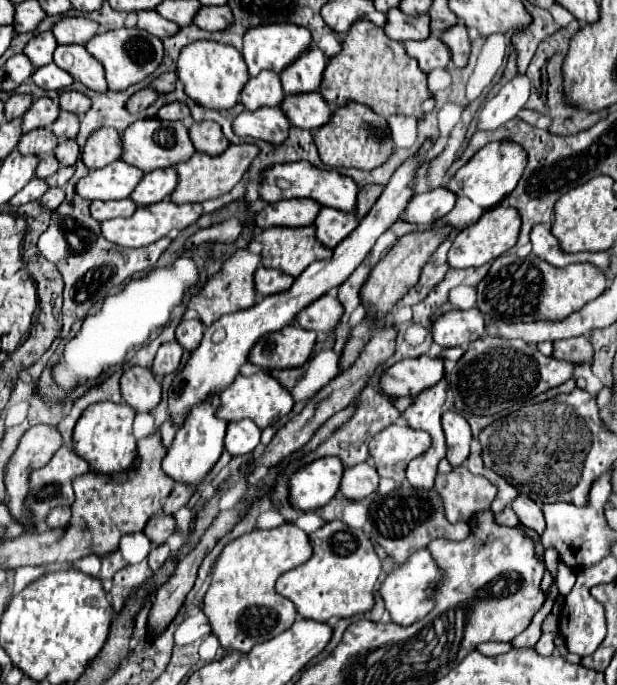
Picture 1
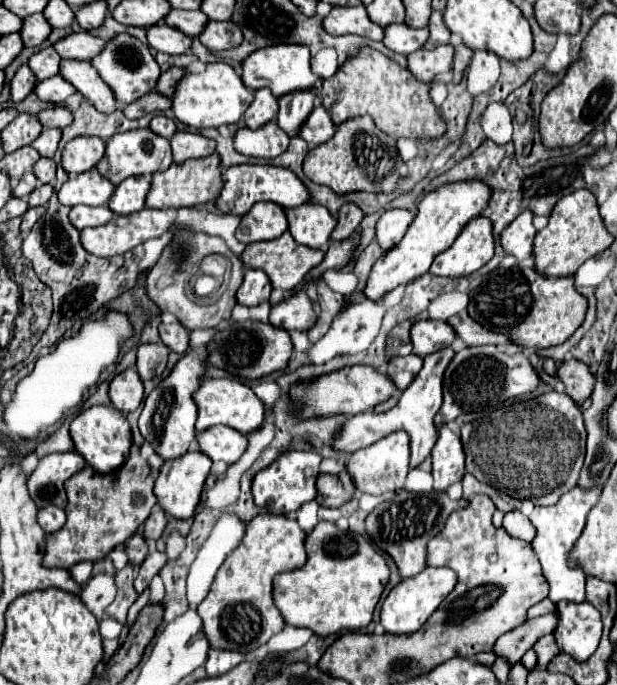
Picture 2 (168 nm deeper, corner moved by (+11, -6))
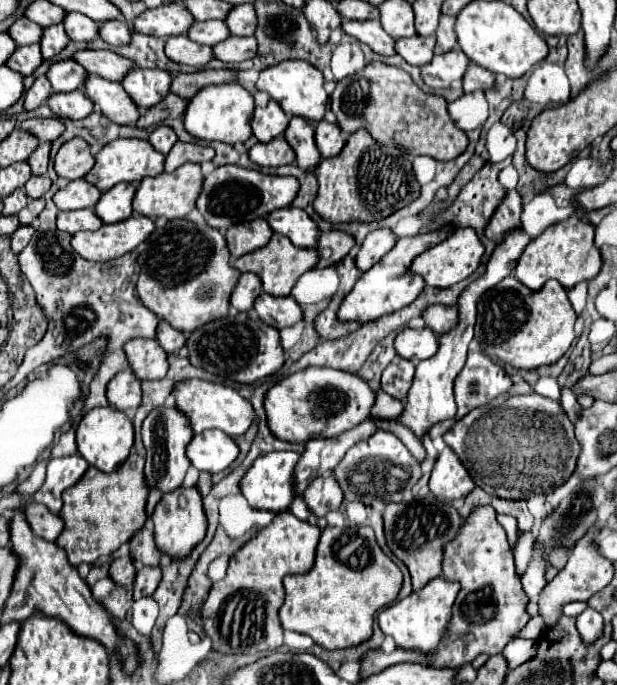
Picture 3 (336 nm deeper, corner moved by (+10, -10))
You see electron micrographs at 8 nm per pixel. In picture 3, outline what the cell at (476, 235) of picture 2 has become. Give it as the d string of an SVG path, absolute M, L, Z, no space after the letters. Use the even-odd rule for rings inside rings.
M462 227L462 229L456 229L450 239L434 245L432 249L424 251L422 255L418 255L412 263L412 271L414 273L420 273L428 285L432 287L450 287L450 285L456 285L460 281L464 281L466 277L470 277L482 263L482 257L484 257L484 245L482 241L478 239L476 231L472 227Z

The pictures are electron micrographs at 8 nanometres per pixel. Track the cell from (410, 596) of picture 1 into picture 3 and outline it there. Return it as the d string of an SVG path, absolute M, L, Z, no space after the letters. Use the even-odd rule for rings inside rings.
M444 577L432 579L424 589L412 591L408 597L392 603L378 615L378 623L384 635L390 635L398 647L418 649L422 653L434 651L444 635L444 627L450 619L450 609L460 591L458 581L448 581Z

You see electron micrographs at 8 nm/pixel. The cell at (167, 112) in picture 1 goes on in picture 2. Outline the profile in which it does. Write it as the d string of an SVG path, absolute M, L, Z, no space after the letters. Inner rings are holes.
M157 115L157 117L153 117L151 119L151 131L153 133L157 133L157 135L161 135L161 137L165 137L165 139L171 139L173 135L175 135L175 123L171 121L171 119L167 119L167 117L163 117L163 115Z

